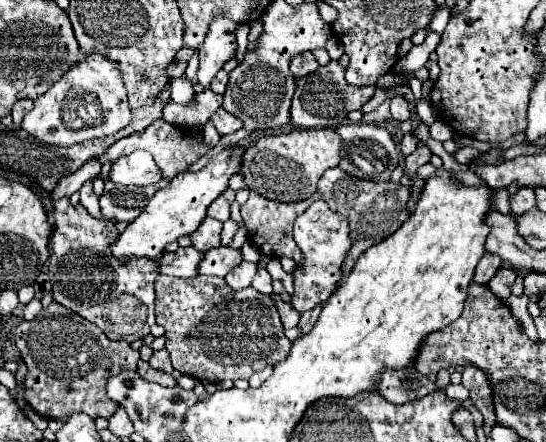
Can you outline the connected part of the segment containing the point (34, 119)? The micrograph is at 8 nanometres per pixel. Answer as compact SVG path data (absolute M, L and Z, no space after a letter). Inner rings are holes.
M90 52L72 64L48 92L34 100L34 108L22 120L22 128L44 144L74 146L90 138L114 134L126 128L130 122L132 110L120 64L98 52Z

